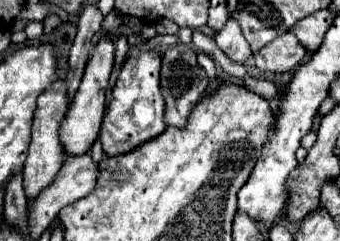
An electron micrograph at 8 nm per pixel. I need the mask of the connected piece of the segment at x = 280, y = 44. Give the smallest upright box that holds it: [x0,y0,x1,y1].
[253,31,307,73]

